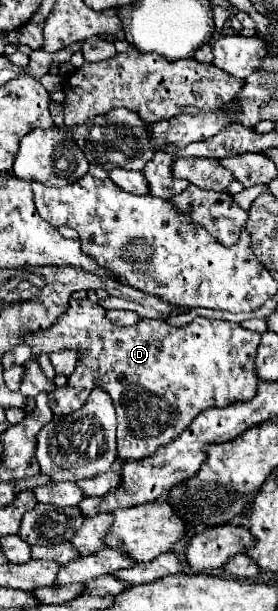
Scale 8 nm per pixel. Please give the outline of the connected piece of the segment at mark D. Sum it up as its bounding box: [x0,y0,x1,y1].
[24,299,260,461]

